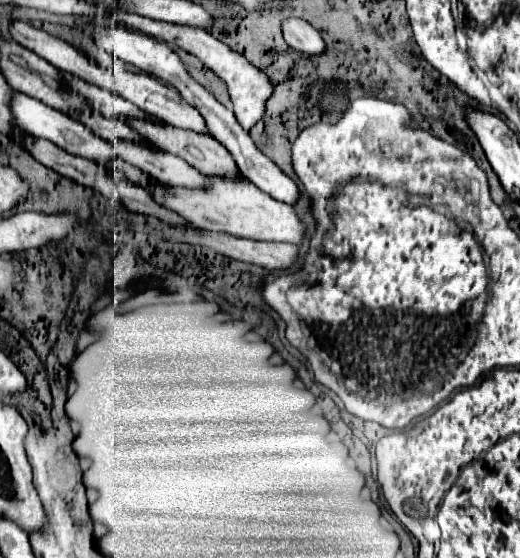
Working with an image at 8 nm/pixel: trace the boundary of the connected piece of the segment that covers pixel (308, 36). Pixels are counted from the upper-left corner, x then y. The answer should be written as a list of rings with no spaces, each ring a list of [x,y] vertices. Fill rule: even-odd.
[[[288,16],[282,20],[282,34],[290,48],[306,52],[306,54],[322,54],[324,52],[324,40],[318,34],[318,30],[296,16]]]

